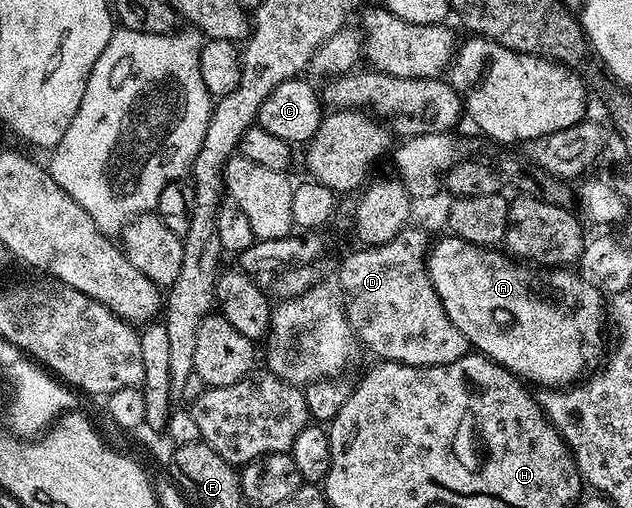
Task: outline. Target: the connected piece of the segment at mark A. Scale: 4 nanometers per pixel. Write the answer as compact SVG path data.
M451 234L445 238L429 248L426 271L452 325L464 333L475 352L499 363L519 379L542 383L538 385L546 389L573 385L603 362L602 330L606 323L608 327L608 307L603 292L587 283L577 270L523 265L501 250L477 247Z

